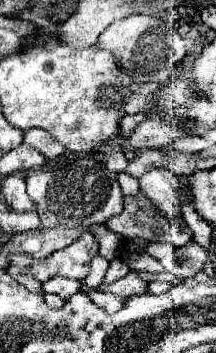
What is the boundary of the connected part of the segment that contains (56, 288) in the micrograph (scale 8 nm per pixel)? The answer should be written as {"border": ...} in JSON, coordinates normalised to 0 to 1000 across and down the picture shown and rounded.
{"border":[[[245,785],[218,802],[199,802],[208,830],[255,830],[273,836],[292,853],[310,853],[329,836],[366,830],[384,813],[375,796],[338,796],[338,790],[301,790],[301,785]]]}

